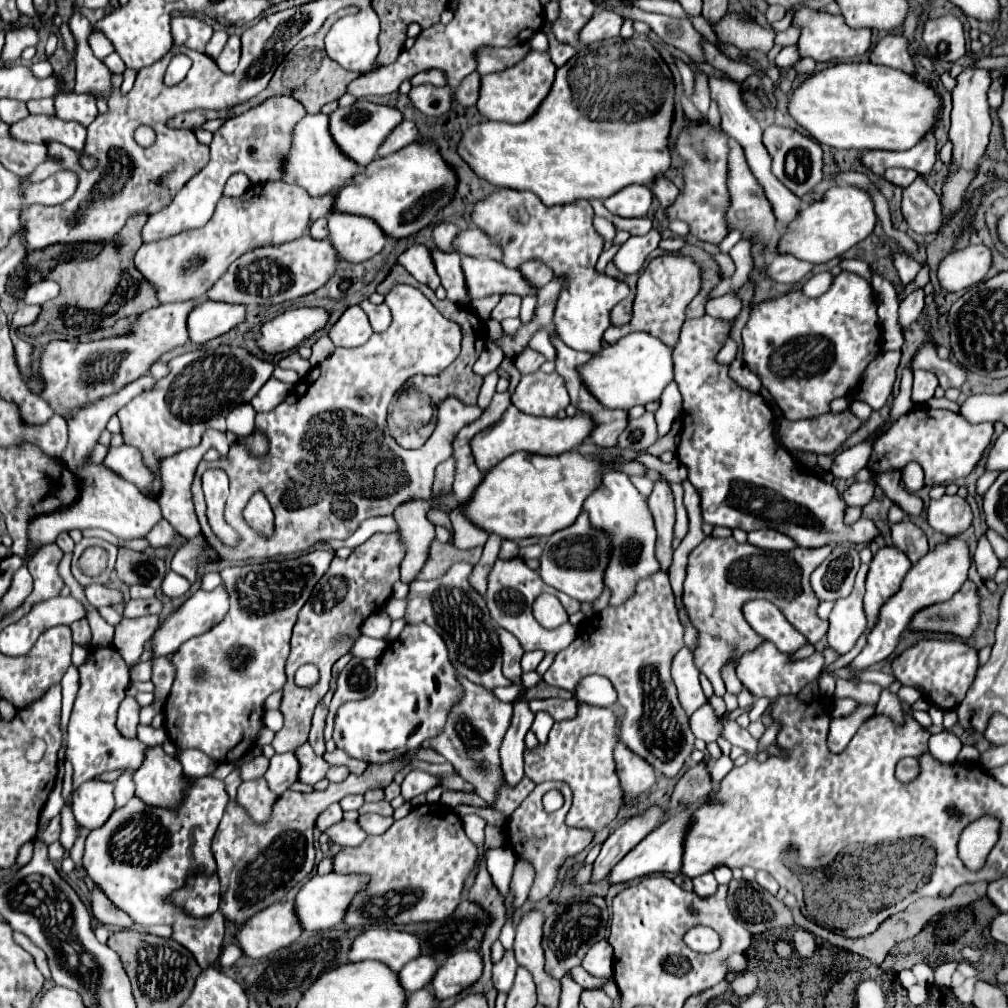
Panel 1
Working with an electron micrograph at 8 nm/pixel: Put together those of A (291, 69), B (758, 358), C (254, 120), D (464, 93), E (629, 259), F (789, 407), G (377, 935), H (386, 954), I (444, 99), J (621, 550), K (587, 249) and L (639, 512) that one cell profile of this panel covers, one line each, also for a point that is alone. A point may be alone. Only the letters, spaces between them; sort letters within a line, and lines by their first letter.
A
B F
C
D
E
G H
I
J L
K

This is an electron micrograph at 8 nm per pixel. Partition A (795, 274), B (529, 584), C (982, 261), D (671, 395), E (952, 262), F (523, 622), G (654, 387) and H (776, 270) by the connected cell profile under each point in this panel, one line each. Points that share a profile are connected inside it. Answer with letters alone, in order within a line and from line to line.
A H
B F
C E
D
G

